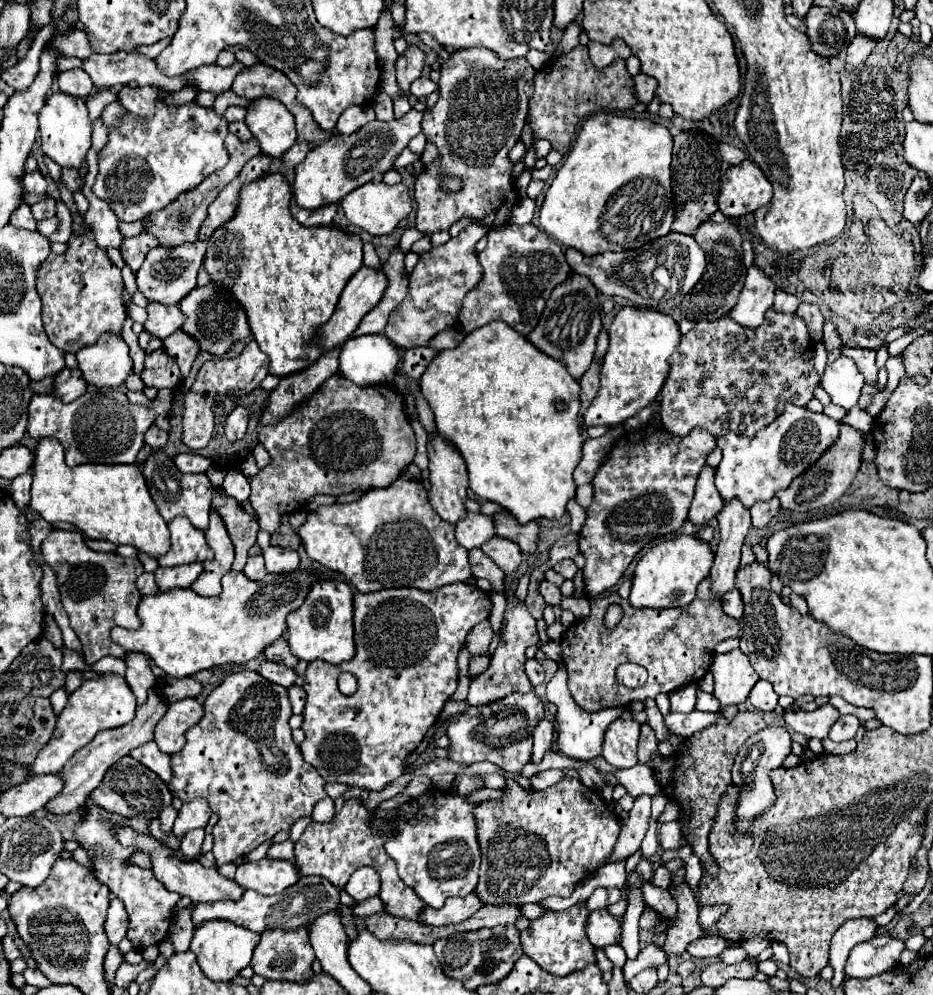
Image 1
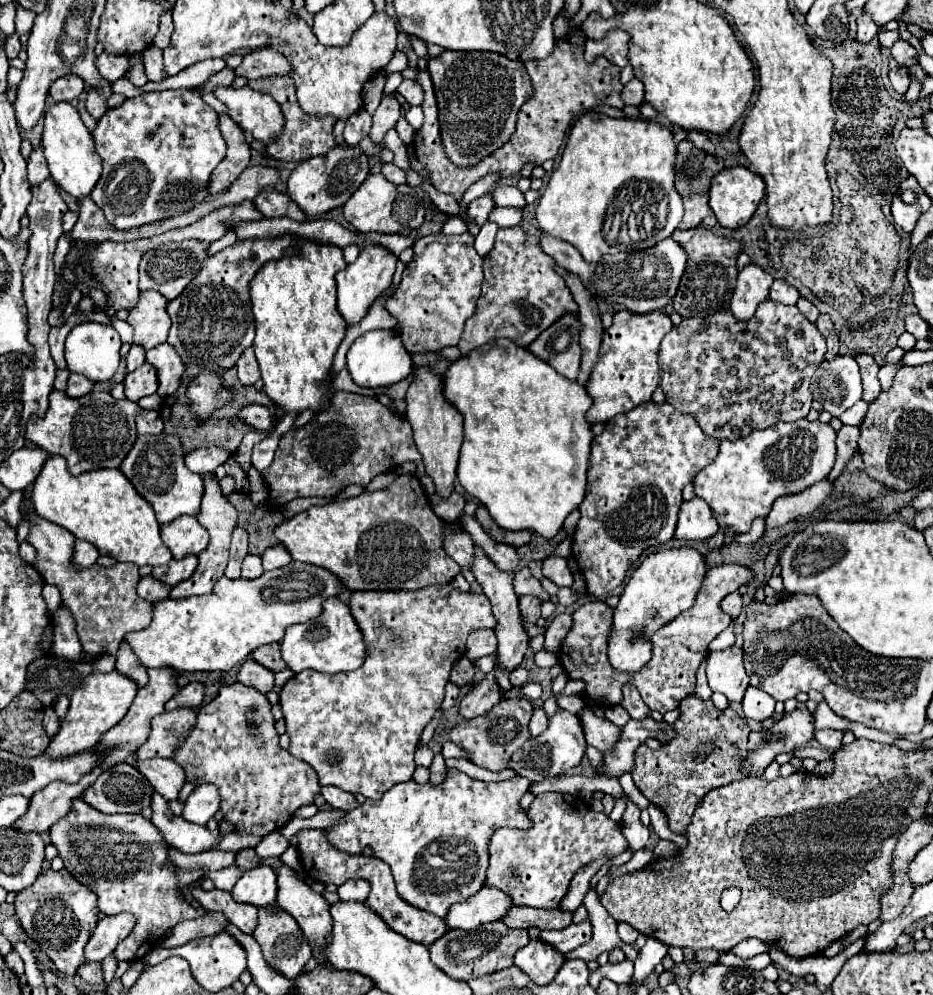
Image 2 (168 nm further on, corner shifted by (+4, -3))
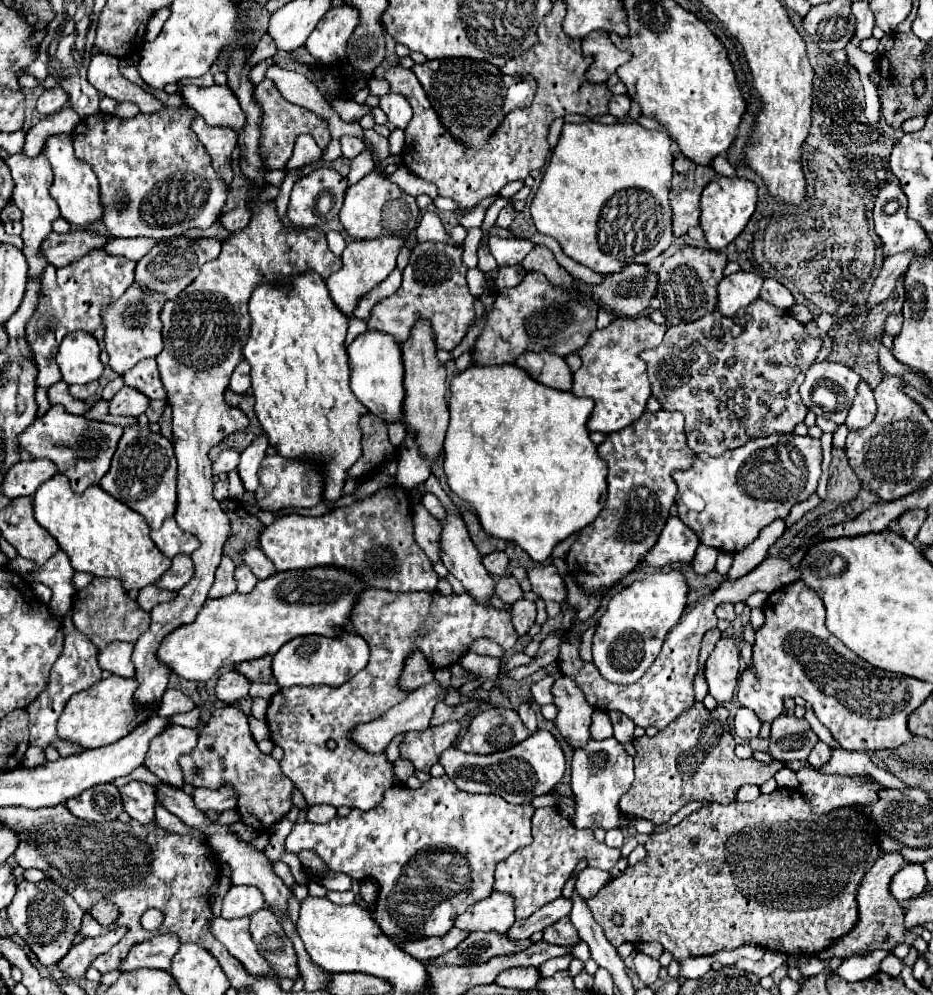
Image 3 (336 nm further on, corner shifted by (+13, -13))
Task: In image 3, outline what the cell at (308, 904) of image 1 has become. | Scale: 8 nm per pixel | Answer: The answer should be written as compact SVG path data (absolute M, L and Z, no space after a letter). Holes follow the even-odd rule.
M159 934L147 942L139 942L121 962L119 970L137 970L137 968L157 968L169 970L171 958L179 950L179 940L175 934Z

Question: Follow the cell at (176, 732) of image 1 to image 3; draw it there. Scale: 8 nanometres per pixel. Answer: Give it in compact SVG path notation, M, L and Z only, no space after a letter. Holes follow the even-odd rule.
M169 725L159 736L151 740L145 766L163 782L181 788L181 768L179 758L189 754L197 745L198 731L180 725Z

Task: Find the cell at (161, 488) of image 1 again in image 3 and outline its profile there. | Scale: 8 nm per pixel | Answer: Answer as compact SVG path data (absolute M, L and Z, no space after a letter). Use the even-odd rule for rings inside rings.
M145 414L137 418L135 426L125 426L115 458L111 460L111 468L101 478L99 486L107 494L111 494L115 500L139 512L149 524L149 528L159 528L165 518L171 518L175 514L177 462L173 454L173 444L165 436L151 432L149 420Z

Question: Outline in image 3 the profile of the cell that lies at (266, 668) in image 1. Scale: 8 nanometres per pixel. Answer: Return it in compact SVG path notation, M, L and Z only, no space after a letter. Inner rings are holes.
M225 672L219 676L217 686L215 686L215 696L223 702L233 702L239 698L245 698L249 692L251 682L239 674L239 672Z

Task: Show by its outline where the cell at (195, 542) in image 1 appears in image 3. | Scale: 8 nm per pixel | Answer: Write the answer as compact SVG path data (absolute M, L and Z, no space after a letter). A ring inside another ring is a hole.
M167 518L159 530L151 530L151 540L155 546L167 556L173 558L175 554L193 554L199 548L199 540L183 530L179 530L175 518Z

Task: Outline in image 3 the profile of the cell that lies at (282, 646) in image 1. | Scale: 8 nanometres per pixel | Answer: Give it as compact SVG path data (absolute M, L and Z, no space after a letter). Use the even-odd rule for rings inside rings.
M263 656L263 658L257 658L257 660L239 662L235 668L237 668L237 672L241 672L251 682L271 682L273 680L271 656Z

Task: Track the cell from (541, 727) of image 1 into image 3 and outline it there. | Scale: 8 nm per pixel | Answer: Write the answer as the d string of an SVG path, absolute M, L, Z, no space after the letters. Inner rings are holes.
M523 702L523 704L517 708L517 712L519 712L523 724L525 724L531 732L535 732L535 730L537 730L537 720L535 720L535 712L533 712L531 704L529 704L529 702Z

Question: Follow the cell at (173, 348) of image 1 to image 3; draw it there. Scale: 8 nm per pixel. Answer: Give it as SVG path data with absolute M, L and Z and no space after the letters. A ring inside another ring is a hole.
M145 360L145 362L139 362L139 366L131 368L125 376L123 376L125 384L143 392L147 398L151 400L165 400L167 394L165 394L165 388L161 384L161 378L159 378L159 370L157 370L157 362L155 360Z

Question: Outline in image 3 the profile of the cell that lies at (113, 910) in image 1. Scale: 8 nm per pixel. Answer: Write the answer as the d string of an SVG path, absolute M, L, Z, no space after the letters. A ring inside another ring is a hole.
M115 928L111 932L107 932L105 936L99 938L85 938L83 942L79 942L77 946L73 946L63 960L59 962L59 970L67 976L67 978L81 978L85 974L85 970L91 966L93 958L107 952L111 946L115 946L123 936L125 936L125 928Z

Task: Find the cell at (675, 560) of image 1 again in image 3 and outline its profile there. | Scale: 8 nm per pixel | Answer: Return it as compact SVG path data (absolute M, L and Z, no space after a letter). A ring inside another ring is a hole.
M679 570L653 572L621 592L617 592L599 618L593 636L593 664L601 676L615 684L637 682L661 652L667 632L679 622L687 602L685 576ZM639 638L643 640L643 658L639 658Z

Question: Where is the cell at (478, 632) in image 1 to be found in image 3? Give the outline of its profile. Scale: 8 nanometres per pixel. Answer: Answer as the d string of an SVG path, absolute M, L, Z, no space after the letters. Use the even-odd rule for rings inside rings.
M479 638L477 642L473 642L471 650L481 656L495 656L495 658L503 658L503 654L505 654L505 650L497 642L487 640L487 638Z

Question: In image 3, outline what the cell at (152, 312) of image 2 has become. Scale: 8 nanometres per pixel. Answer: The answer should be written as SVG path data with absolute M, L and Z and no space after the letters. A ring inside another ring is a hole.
M133 282L119 300L107 306L107 310L103 312L103 326L105 326L103 342L109 354L109 366L113 372L123 376L137 362L145 358L155 358L163 350L163 340L161 340L163 324L161 324L159 314L165 302L167 298L163 298L163 294L153 292L153 290L143 290L143 286Z

